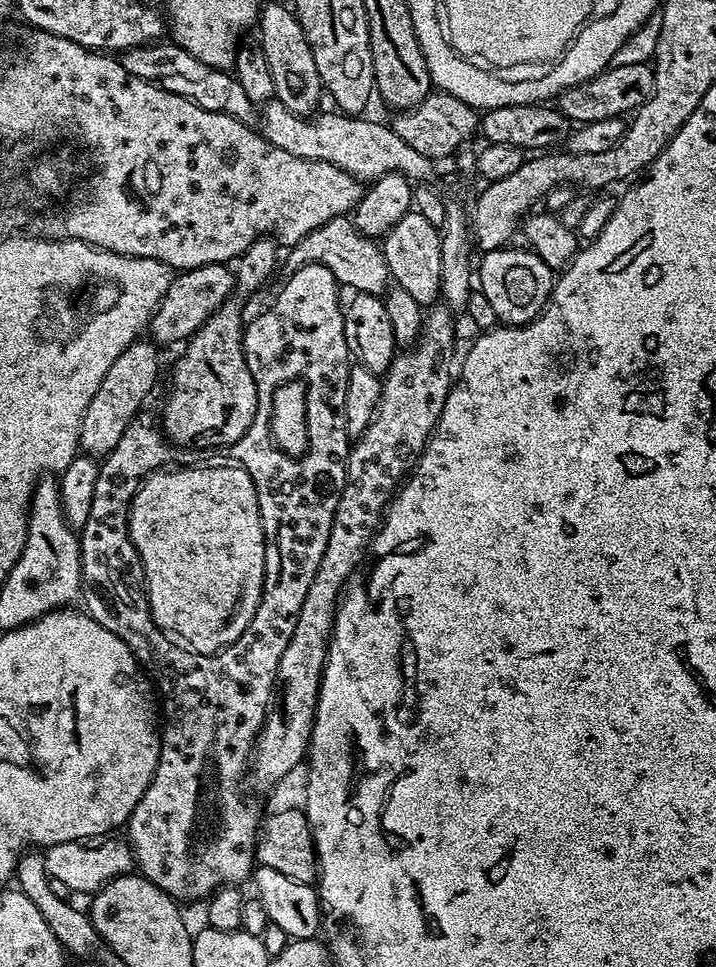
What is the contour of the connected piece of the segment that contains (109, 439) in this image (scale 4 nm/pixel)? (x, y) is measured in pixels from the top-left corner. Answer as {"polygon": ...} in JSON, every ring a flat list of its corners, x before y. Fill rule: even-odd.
{"polygon":[[137,339,136,343,129,346,106,370,106,378,102,378,102,386,98,386,94,398,90,398,90,406,86,406,86,414,82,418,80,427,81,453,93,458,103,458,118,446,118,438,126,434,130,422,145,407,144,399,148,391,156,384,156,375,160,372,160,356,157,345,147,339]]}

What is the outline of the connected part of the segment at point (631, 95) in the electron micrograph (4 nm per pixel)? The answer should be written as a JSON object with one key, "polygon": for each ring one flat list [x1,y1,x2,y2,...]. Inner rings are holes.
{"polygon":[[642,62,618,65,610,66,586,82,561,92,556,100,560,112,573,123,589,124,605,118,623,117,640,108,653,93,655,69,649,63,646,65]]}

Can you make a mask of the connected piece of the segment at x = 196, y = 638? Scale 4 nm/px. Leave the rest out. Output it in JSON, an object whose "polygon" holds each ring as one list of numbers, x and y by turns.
{"polygon":[[228,464,222,465,221,468,176,468,173,472,157,470,147,476,140,485,140,489,132,500,132,509,128,511,128,533,136,547,140,565,144,567,144,590,148,594,148,609,152,612,153,622,165,632,183,641,191,651,205,654,220,652,227,644,234,643,240,637,242,630,250,626,250,618,254,618,260,596,264,593,265,539,258,494,250,474,244,468]]}

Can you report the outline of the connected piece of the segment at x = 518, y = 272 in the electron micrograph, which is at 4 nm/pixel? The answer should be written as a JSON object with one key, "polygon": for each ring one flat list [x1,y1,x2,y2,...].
{"polygon":[[507,246,495,248,493,252,483,253,479,258,481,260,480,264,478,260,478,290,494,306,497,321,504,326,531,324,543,312,544,307,548,305,548,299,552,297,553,269,548,268,546,262,542,262,542,258,538,258,533,251,523,252]]}

